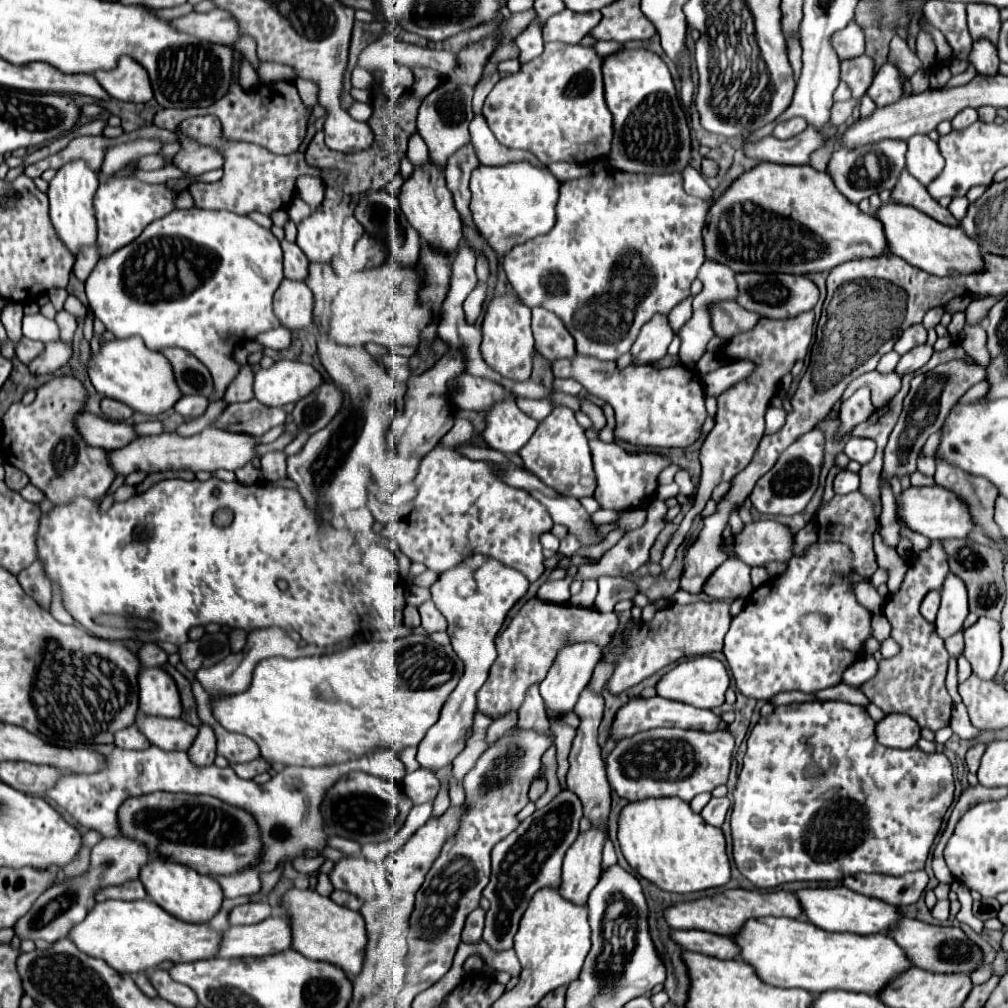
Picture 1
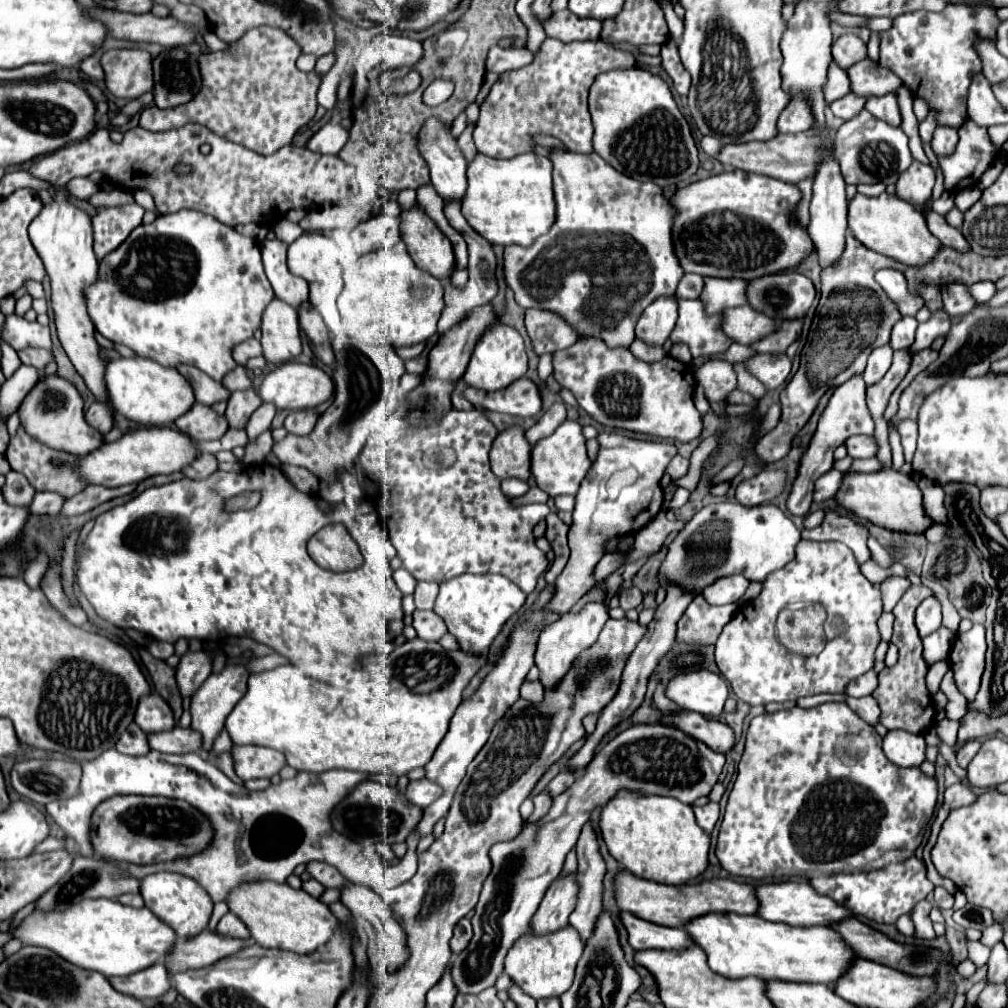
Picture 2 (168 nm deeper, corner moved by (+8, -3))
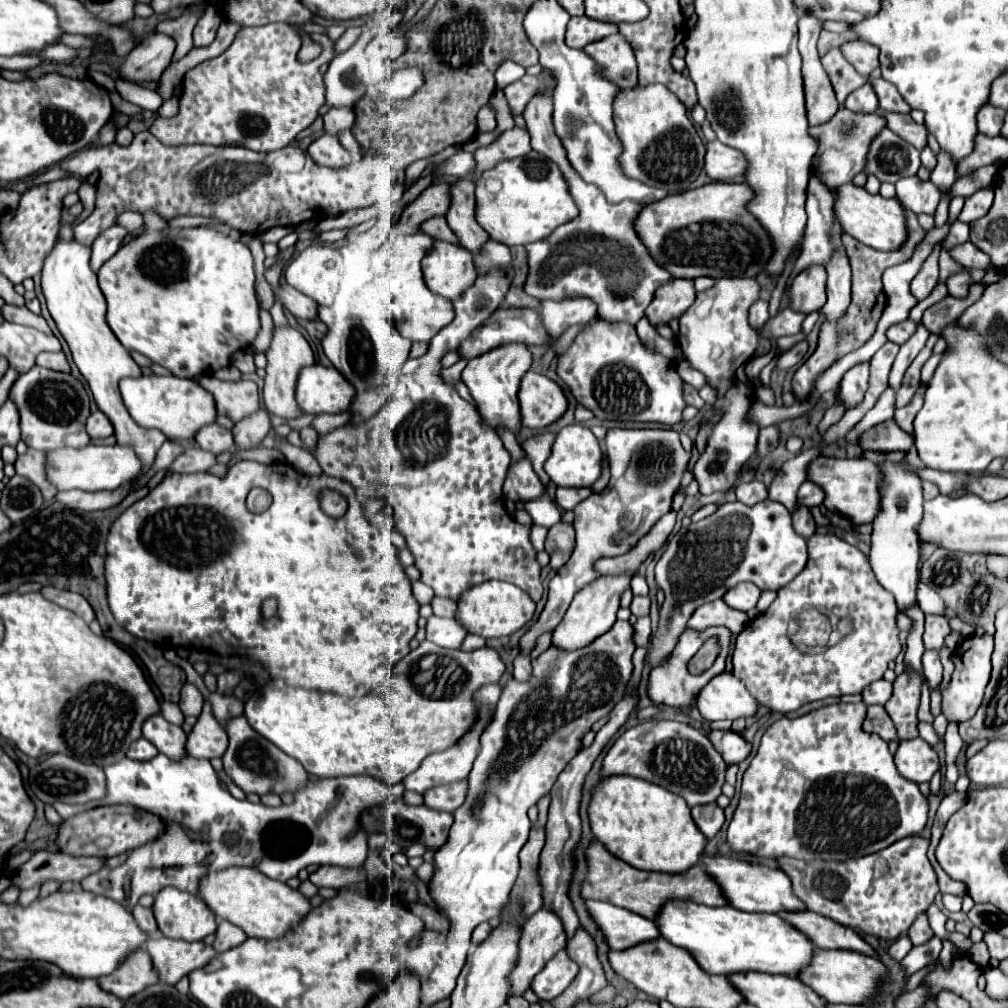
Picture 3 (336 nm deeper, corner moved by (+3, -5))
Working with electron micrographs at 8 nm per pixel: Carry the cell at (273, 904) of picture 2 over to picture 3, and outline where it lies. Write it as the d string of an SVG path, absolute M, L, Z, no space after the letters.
M226 867L204 875L198 883L198 897L218 919L234 923L248 937L262 939L282 937L282 933L286 933L310 911L310 903L300 891L288 887L282 881L268 879L260 871L254 871L254 867Z

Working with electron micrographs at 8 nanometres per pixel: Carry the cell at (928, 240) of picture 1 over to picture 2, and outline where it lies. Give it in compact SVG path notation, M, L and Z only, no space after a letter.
M857 193L849 203L849 229L867 249L887 255L905 265L923 267L931 263L943 247L941 241L933 233L929 233L923 213L901 197L889 193L881 193L879 197L865 197Z

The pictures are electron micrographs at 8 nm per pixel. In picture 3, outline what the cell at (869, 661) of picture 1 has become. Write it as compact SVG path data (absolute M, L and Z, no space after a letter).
M886 679L874 681L870 687L866 687L866 691L862 691L862 697L866 705L884 705L892 697L892 683Z

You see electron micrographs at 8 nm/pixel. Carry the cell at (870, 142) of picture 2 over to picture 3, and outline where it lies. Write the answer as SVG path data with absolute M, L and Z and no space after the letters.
M884 129L870 145L866 173L874 173L880 181L896 183L904 177L916 175L920 167L920 151L914 151L904 139Z

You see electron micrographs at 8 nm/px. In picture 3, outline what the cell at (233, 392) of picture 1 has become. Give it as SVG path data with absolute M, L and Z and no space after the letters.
M260 409L258 413L250 415L242 423L236 423L232 429L232 435L240 449L254 449L264 441L264 437L270 433L270 429L272 429L270 417L264 409Z

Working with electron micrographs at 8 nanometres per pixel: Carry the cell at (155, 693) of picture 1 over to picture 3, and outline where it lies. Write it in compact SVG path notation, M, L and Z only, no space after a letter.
M162 715L146 719L142 725L142 737L170 759L182 759L186 755L186 733L182 727L168 723Z

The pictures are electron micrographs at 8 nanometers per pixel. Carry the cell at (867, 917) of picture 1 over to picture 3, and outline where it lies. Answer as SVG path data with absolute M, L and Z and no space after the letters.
M706 855L700 857L704 871L718 883L724 899L728 905L740 909L740 911L762 911L762 913L778 913L778 911L798 911L804 909L804 905L798 901L790 887L790 879L784 871L772 869L764 863L750 863L742 857L726 857L726 855Z

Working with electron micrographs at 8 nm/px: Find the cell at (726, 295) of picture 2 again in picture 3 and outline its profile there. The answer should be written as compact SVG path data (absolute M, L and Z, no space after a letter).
M756 301L750 307L750 327L756 329L756 331L762 331L766 319L768 319L768 303L766 301Z

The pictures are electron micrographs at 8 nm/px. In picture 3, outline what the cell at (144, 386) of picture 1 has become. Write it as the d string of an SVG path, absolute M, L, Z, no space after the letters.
M142 375L138 379L122 379L120 391L128 407L128 413L138 425L142 425L144 429L158 429L168 439L174 439L174 441L194 439L202 427L216 421L214 397L190 379L182 379L174 375L168 375L168 377Z

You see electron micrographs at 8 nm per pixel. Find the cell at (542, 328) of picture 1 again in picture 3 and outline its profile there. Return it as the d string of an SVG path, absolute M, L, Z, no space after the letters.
M588 297L562 299L562 301L542 301L540 317L546 331L558 339L570 325L588 323L596 317L596 303Z

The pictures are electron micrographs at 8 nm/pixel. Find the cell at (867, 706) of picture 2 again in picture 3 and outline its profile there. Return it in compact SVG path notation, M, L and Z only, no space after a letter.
M870 705L868 715L866 715L866 731L878 733L884 741L896 741L900 743L900 737L894 729L892 719L886 715L886 709L882 705Z

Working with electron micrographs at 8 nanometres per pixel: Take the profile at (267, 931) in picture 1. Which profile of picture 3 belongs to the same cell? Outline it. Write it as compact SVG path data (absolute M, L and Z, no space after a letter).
M154 937L144 943L146 951L150 953L154 971L162 983L174 985L184 975L192 973L198 967L204 967L212 957L216 957L216 951L202 941L174 941L168 937Z

